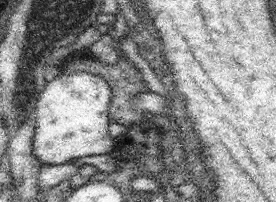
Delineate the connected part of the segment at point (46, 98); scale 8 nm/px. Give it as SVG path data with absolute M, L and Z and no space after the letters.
M89 71L66 73L47 82L37 99L33 152L41 163L61 164L86 155L111 154L115 139L108 131L113 91L108 82Z

